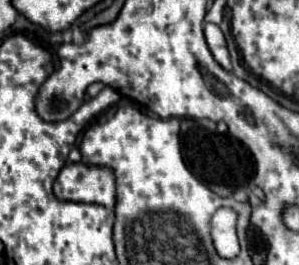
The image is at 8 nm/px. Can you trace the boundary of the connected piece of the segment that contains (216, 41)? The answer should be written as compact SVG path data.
M207 23L205 25L205 39L207 39L207 45L209 45L213 57L217 59L217 63L225 71L231 71L231 59L229 59L227 43L225 43L225 37L223 37L221 29L217 25L213 25L213 23Z

